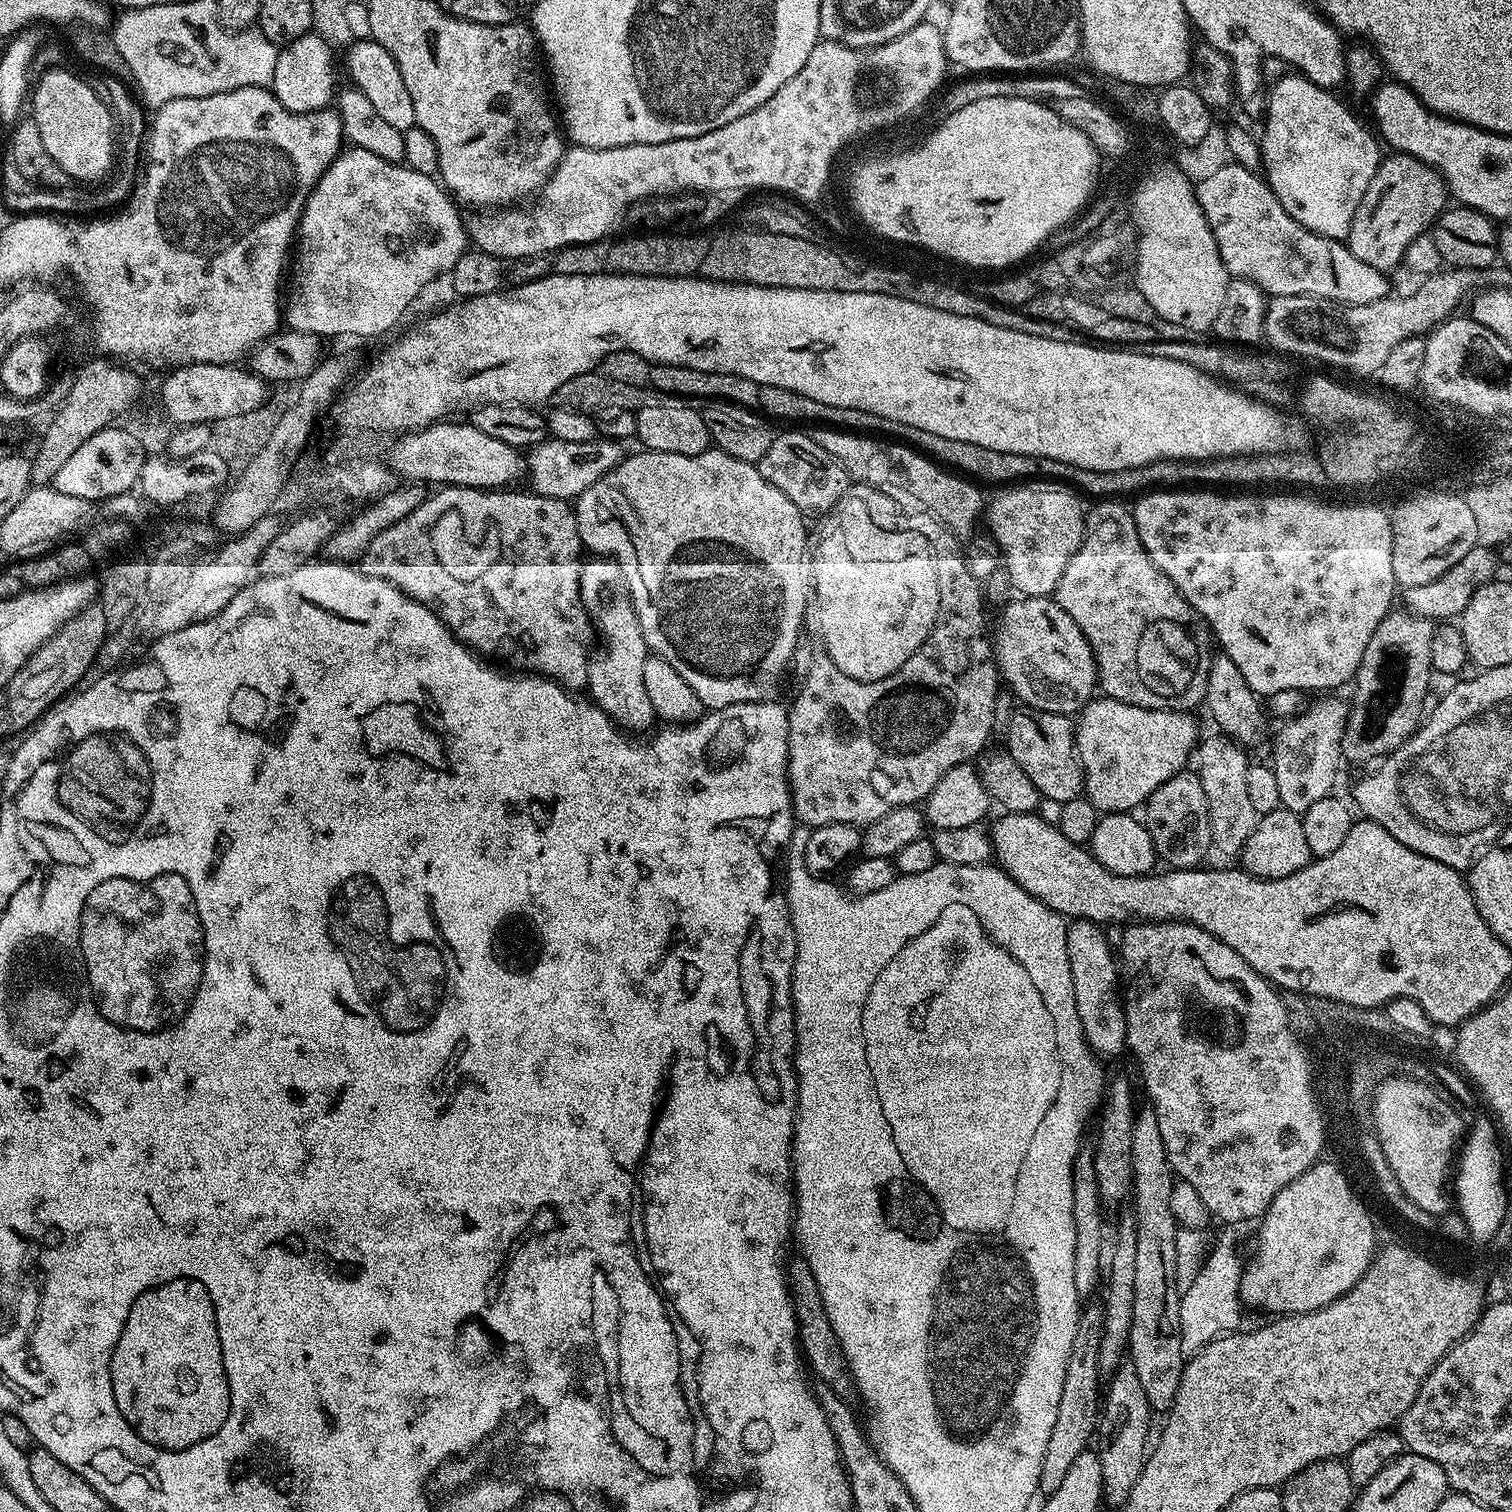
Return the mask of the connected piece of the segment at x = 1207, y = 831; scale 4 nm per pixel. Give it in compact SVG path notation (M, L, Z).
M1185 770L1174 774L1142 805L1142 823L1154 842L1154 850L1169 869L1199 868L1205 863L1208 852L1213 851L1210 810L1206 806L1206 790L1202 790L1200 773Z

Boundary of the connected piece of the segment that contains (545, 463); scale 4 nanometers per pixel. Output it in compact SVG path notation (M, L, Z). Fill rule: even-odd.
M551 438L544 439L535 445L526 456L526 480L529 480L531 491L538 496L575 501L598 478L610 474L626 456L621 445L611 438L597 438L590 442L562 442Z

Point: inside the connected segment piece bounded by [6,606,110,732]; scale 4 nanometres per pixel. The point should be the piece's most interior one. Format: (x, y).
(58, 665)

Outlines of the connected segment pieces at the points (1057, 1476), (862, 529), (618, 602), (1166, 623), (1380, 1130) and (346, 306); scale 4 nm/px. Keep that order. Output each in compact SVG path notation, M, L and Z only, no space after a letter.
M1099 1303L1079 1309L1074 1330L1074 1342L1070 1346L1070 1358L1066 1358L1066 1379L1062 1382L1062 1398L1058 1401L1058 1418L1054 1430L1050 1430L1050 1442L1046 1442L1046 1454L1042 1454L1042 1474L1039 1491L1047 1494L1058 1490L1074 1458L1089 1447L1092 1431L1097 1431L1102 1407L1102 1373L1099 1368L1099 1340L1103 1332L1104 1309Z
M848 490L831 511L823 517L821 523L823 524L818 534L818 540L816 542L815 539L810 552L810 580L812 583L814 608L817 608L816 622L820 630L820 636L824 642L824 644L822 644L823 649L828 657L847 677L854 678L856 681L881 680L896 672L913 656L917 649L924 644L926 637L929 636L929 632L936 621L938 602L940 601L938 598L938 586L940 583L938 582L938 566L936 555L933 554L932 541L924 532L920 534L888 534L888 532L878 530L878 528L870 522L864 506L862 506L858 500L854 500L854 496L852 496L852 493Z
M588 558L580 565L580 602L584 606L587 619L600 631L600 640L604 649L593 655L588 662L587 695L591 703L596 704L608 715L615 724L620 725L628 734L644 734L652 723L657 723L658 717L650 697L646 694L645 679L642 670L645 669L646 660L649 658L650 649L642 634L642 626L638 622L638 614L634 610L634 602L630 598L630 590L626 586L624 571L607 558Z
M1108 498L1103 502L1096 502L1093 508L1087 509L1084 517L1084 537L1078 546L1078 550L1074 554L1074 558L1070 558L1070 562L1066 566L1066 570L1062 574L1062 578L1058 580L1058 586L1054 593L1054 599L1058 606L1062 606L1062 610L1066 610L1066 614L1070 614L1070 618L1074 618L1074 622L1078 622L1078 630L1082 630L1084 637L1090 642L1092 653L1096 659L1096 674L1098 677L1098 688L1105 697L1110 699L1121 700L1122 703L1133 704L1134 706L1142 706L1143 708L1167 708L1169 710L1192 710L1196 703L1204 700L1204 691L1208 685L1208 666L1209 661L1204 660L1204 644L1200 640L1191 640L1188 635L1192 632L1192 616L1194 617L1194 609L1187 600L1181 596L1180 591L1170 582L1170 578L1165 572L1154 564L1150 558L1150 554L1146 554L1146 550L1142 546L1142 538L1138 538L1138 526L1134 522L1131 511L1127 507L1116 504L1115 499Z
M1393 1075L1381 1082L1380 1097L1371 1101L1370 1109L1376 1119L1374 1132L1379 1136L1382 1150L1407 1197L1430 1215L1443 1217L1448 1208L1444 1183L1447 1180L1449 1183L1450 1169L1466 1132L1466 1120L1464 1124L1458 1109L1442 1102L1434 1088L1423 1079Z
M352 146L341 151L335 162L324 171L315 190L308 196L308 200L304 203L304 213L300 216L298 239L294 244L297 288L296 292L290 293L289 296L287 293L286 307L282 312L287 327L293 332L314 334L321 338L327 338L327 336L380 336L383 332L390 331L403 318L404 311L415 302L416 295L427 284L434 283L443 272L451 273L459 259L469 251L468 230L462 216L460 220L459 210L461 211L454 203L453 197L431 175L419 173L418 170L407 167L403 163L392 164L389 160L378 158L378 154L370 154L370 150L365 148Z

